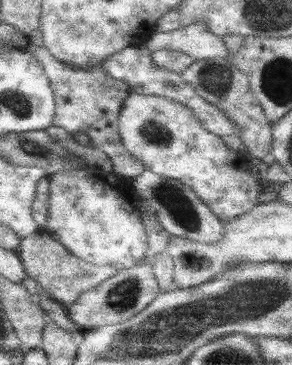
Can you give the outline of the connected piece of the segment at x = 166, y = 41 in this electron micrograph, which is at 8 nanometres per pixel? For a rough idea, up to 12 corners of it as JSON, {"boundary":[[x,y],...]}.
{"boundary":[[203,19],[154,31],[152,52],[174,50],[196,60],[229,57]]}

